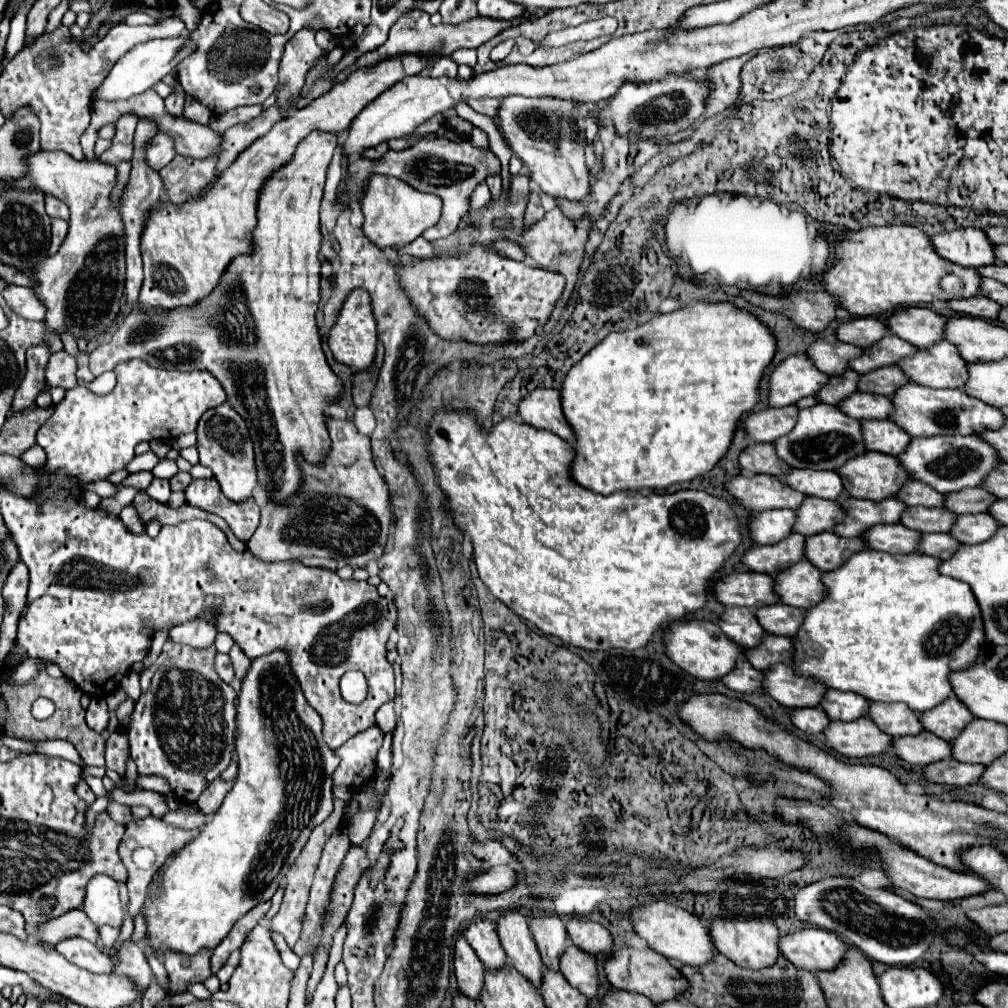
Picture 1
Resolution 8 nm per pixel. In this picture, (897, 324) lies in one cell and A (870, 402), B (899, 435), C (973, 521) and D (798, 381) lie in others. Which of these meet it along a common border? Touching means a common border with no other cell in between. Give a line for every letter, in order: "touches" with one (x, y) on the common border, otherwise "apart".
A: apart
B: apart
C: apart
D: apart

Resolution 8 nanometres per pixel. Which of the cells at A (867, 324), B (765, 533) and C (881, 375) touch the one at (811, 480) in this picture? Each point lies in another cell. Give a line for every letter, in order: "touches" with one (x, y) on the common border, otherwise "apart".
A: apart
B: apart
C: apart

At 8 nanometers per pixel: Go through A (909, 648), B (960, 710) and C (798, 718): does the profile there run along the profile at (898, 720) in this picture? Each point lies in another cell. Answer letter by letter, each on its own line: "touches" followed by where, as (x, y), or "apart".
A: touches (898, 701)
B: touches (921, 722)
C: apart

